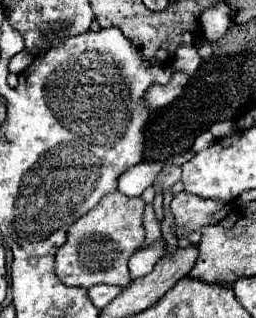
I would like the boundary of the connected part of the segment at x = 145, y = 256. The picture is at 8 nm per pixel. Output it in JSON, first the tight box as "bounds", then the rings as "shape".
{"bounds":[129,242,165,278],"shape":[[[155,242],[151,248],[145,250],[137,250],[131,258],[129,258],[129,270],[131,270],[131,278],[139,278],[145,276],[147,272],[153,270],[153,266],[157,264],[157,260],[165,256],[165,242]]]}

